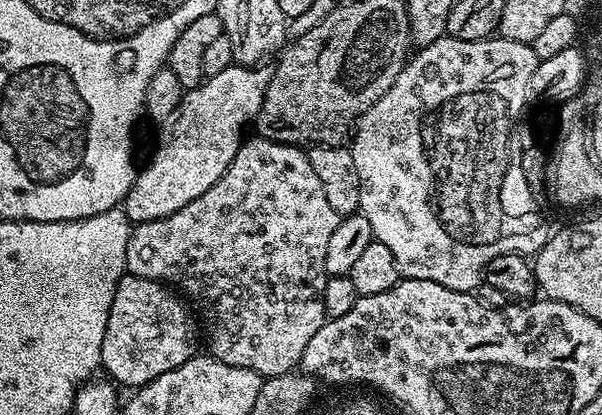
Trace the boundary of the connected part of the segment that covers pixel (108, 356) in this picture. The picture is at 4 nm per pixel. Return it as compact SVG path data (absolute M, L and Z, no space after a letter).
M130 275L116 283L99 360L102 372L107 372L104 374L112 382L130 387L147 385L157 375L165 375L196 356L195 325L186 307L170 292L174 293L164 282Z

